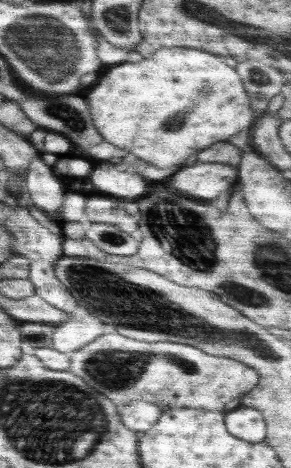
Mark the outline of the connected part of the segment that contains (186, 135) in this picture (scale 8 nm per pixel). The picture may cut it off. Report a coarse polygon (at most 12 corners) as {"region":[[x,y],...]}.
{"region":[[158,49],[89,87],[97,131],[157,167],[250,127],[235,68]]}

